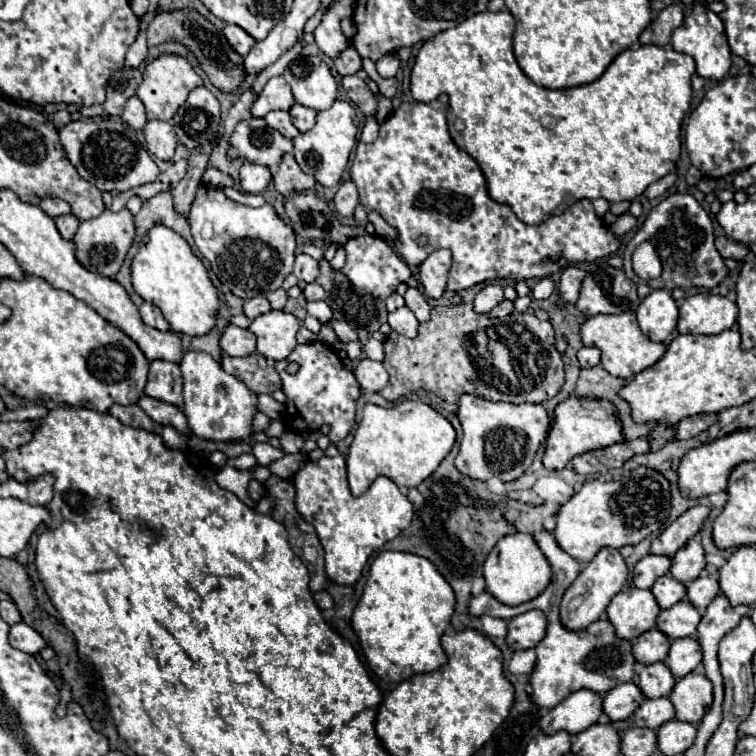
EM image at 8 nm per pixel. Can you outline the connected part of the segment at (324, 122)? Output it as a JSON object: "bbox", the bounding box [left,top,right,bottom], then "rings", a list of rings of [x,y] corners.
{"bbox":[294,101,358,187],"rings":[[[334,101],[334,105],[326,111],[320,111],[316,115],[316,125],[300,133],[294,139],[294,159],[300,165],[304,173],[310,173],[316,177],[318,183],[324,187],[334,187],[340,183],[340,177],[348,165],[350,151],[356,147],[356,133],[358,133],[358,117],[354,107],[348,101]]]}

